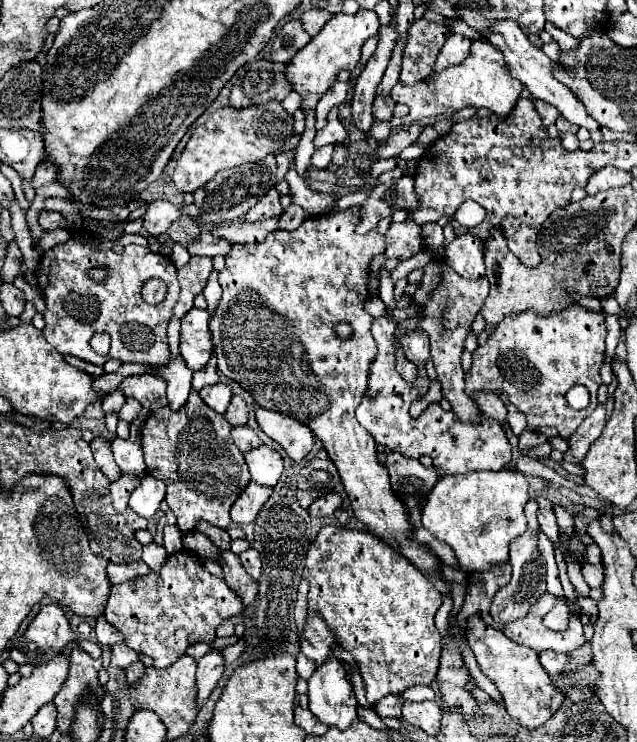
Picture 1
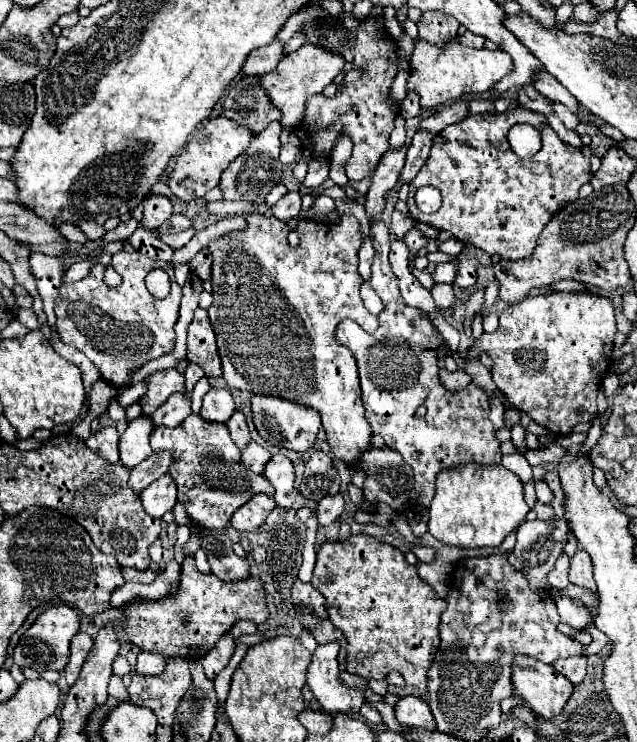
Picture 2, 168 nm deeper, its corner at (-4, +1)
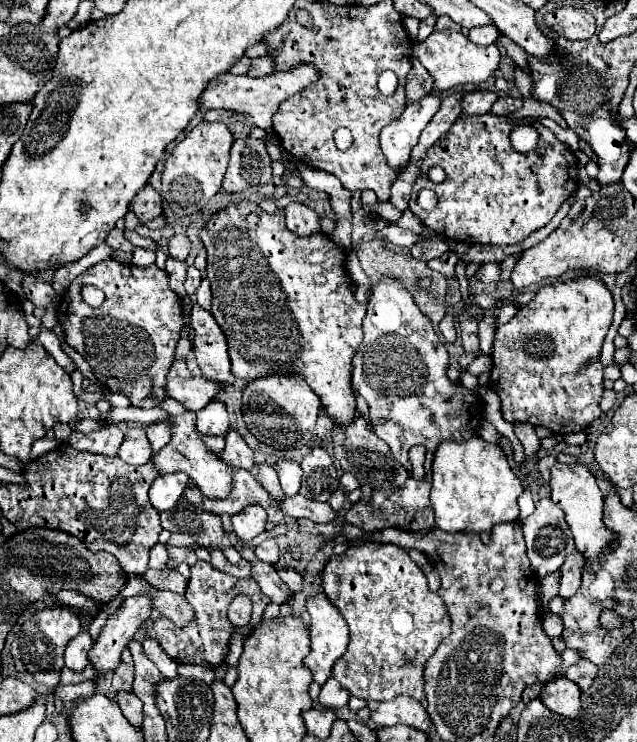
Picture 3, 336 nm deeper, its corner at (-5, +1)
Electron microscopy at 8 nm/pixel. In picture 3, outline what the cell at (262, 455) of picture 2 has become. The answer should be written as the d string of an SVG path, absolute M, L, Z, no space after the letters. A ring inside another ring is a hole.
M257 465L257 469L259 469L259 473L257 473L259 483L267 489L267 493L273 495L273 501L281 503L283 497L285 497L285 493L283 493L283 489L279 485L279 479L277 479L277 473L273 471L273 467L269 467L269 465Z

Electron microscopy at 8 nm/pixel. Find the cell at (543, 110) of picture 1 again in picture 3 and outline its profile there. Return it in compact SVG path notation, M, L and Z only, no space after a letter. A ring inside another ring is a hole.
M501 95L501 97L495 101L491 113L493 113L493 115L509 115L509 113L513 113L513 111L519 111L521 107L523 107L523 99L511 97L511 95Z

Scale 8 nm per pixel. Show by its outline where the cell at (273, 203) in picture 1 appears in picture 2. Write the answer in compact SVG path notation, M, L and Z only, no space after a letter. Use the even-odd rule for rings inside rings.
M290 191L276 205L272 205L272 215L278 217L280 221L286 221L290 217L296 217L298 211L300 211L300 203L302 203L300 193L298 191Z

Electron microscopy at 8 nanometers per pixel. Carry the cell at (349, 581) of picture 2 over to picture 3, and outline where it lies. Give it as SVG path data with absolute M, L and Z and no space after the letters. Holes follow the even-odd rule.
M363 543L349 547L345 553L333 555L325 565L323 591L345 617L351 631L347 651L333 665L333 677L341 683L341 687L361 699L385 701L395 699L397 695L409 695L417 701L423 701L423 667L439 643L451 633L451 619L443 599L429 591L423 571L413 565L407 551L403 547L383 543Z

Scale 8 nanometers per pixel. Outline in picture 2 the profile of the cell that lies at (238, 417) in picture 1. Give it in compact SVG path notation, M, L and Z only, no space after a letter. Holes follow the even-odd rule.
M234 411L232 417L226 421L226 425L228 425L228 429L230 429L232 441L236 441L236 445L242 449L242 447L250 441L250 431L248 431L244 413L242 413L242 411Z

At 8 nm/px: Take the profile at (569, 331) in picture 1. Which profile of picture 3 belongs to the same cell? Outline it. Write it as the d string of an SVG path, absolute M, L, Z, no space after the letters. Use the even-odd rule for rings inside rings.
M599 277L543 285L531 303L495 331L489 389L501 397L503 419L541 425L557 435L583 431L599 419L603 367L597 357L611 321L613 295Z

